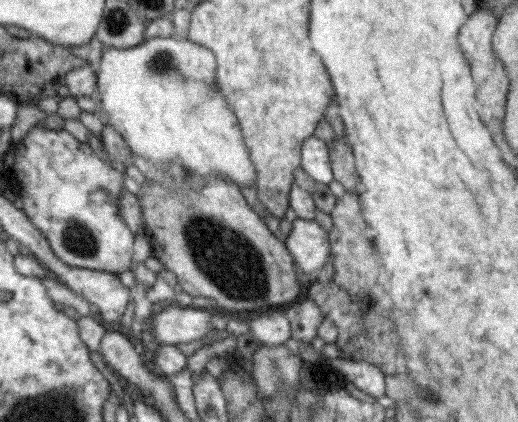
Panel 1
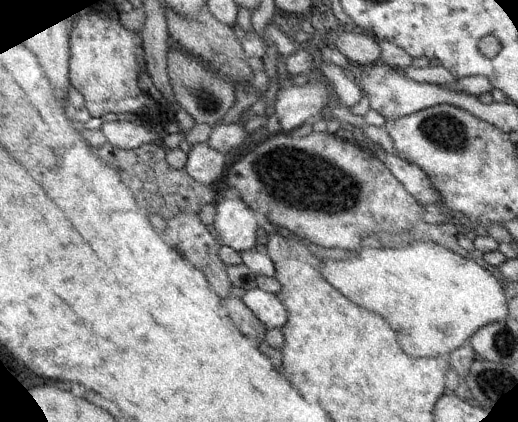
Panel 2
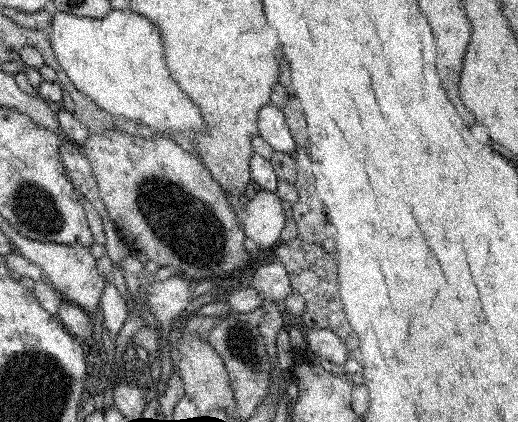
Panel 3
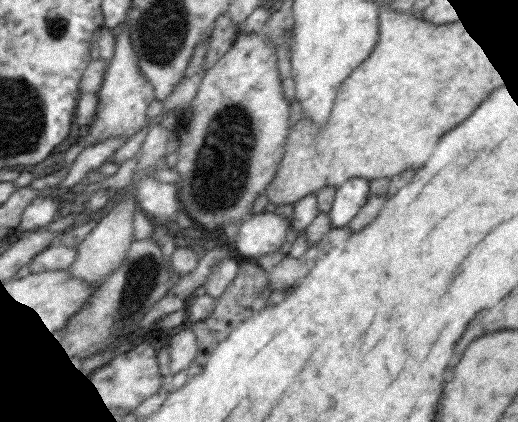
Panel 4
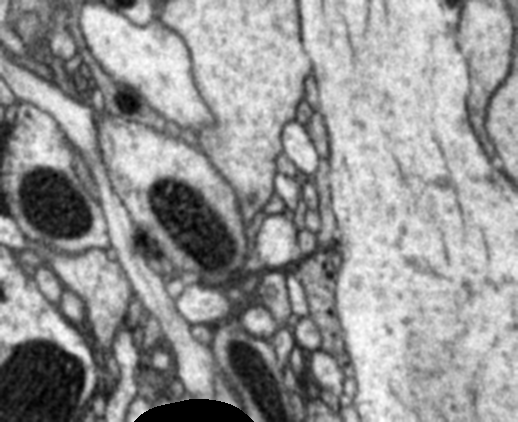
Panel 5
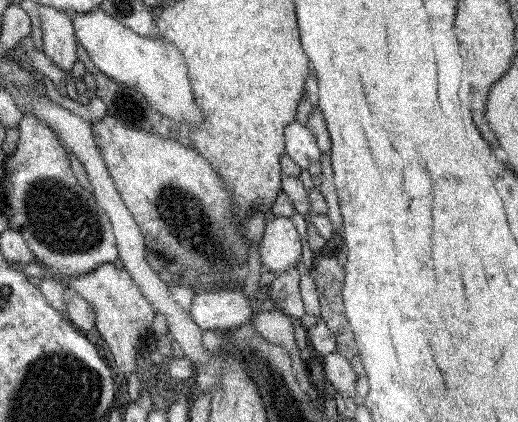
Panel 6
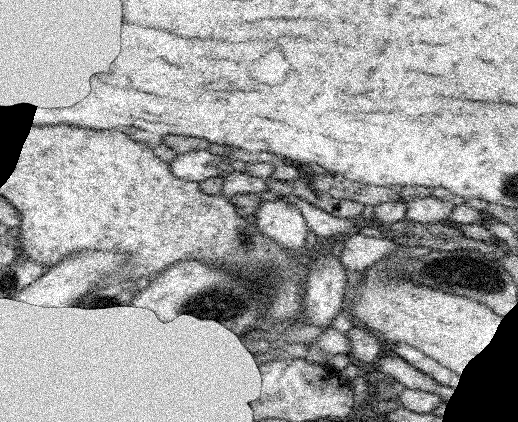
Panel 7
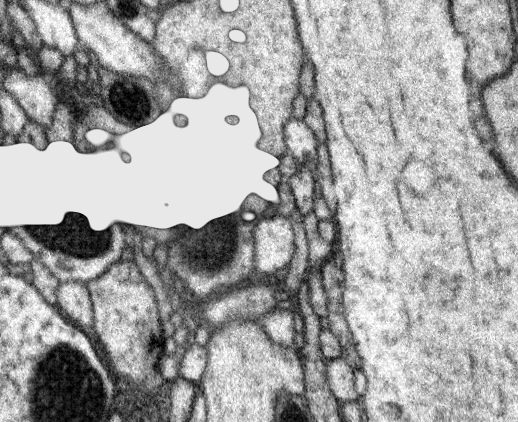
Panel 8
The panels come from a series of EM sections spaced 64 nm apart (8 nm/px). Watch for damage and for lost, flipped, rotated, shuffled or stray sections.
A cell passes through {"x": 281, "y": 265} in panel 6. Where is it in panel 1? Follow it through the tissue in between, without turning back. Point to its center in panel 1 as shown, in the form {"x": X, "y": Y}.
{"x": 307, "y": 244}

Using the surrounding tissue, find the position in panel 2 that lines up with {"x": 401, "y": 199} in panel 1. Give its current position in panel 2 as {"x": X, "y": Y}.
{"x": 171, "y": 310}

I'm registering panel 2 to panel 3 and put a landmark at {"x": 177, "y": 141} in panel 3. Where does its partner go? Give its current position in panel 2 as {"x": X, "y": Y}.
{"x": 349, "y": 254}

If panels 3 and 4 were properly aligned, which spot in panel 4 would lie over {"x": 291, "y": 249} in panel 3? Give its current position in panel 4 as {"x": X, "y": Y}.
{"x": 251, "y": 273}

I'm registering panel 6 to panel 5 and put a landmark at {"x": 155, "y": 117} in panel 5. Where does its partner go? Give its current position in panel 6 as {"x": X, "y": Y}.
{"x": 158, "y": 126}

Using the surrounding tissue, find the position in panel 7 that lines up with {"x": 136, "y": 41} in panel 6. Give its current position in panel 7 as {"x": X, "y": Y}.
{"x": 42, "y": 283}

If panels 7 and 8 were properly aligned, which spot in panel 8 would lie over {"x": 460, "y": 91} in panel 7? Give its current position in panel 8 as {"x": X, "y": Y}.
{"x": 463, "y": 364}

